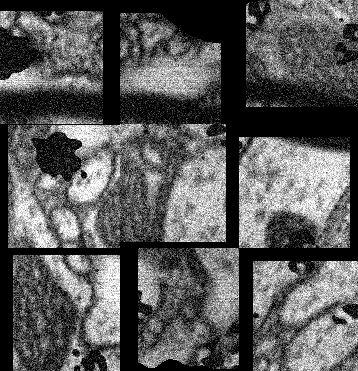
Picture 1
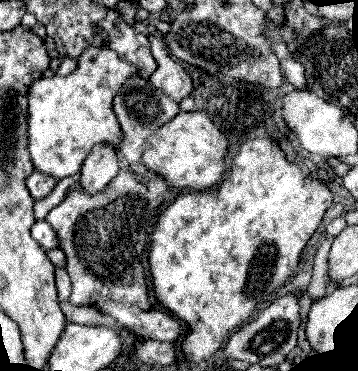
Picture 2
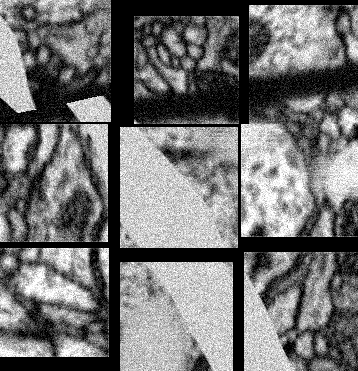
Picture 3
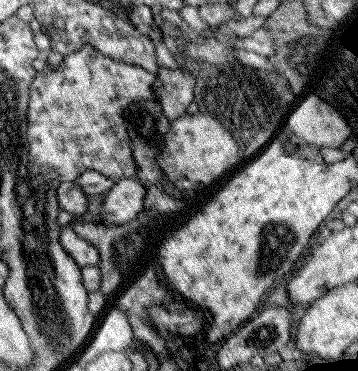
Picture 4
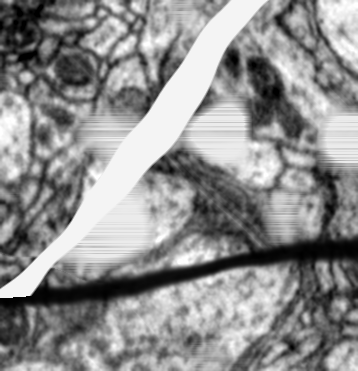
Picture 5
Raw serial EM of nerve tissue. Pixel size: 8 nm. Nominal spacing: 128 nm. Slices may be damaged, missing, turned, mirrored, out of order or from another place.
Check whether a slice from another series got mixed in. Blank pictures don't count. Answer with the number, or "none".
none

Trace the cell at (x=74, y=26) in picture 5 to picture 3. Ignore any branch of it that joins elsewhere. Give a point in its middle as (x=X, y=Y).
(x=176, y=79)

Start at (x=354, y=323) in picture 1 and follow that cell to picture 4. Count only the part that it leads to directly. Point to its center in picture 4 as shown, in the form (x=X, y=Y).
(x=327, y=330)

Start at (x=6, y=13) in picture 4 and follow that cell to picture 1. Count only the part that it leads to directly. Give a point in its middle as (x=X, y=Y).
(x=0, y=16)

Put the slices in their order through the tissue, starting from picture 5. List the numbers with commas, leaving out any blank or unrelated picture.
5, 3, 2, 4, 1

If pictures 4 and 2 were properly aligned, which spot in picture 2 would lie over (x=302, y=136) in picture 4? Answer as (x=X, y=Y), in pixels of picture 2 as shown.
(x=326, y=144)

